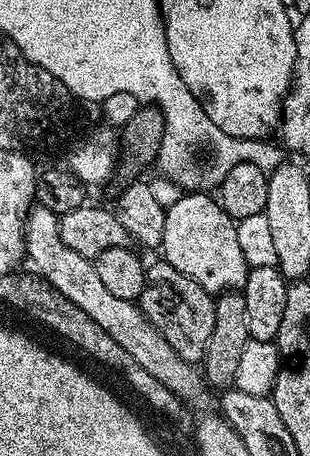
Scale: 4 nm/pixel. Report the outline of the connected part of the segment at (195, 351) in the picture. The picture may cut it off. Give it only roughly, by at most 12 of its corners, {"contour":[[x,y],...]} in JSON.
{"contour":[[157,260],[138,299],[182,356],[203,363],[213,295]]}

